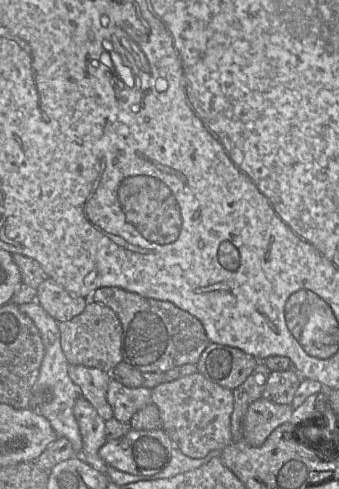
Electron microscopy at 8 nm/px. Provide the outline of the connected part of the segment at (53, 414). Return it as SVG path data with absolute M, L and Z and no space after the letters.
M36 301L21 304L19 305L19 309L22 313L27 315L38 328L45 346L45 355L37 379L37 388L49 388L53 393L53 399L37 407L36 411L47 418L57 436L67 438L75 454L81 456L82 437L77 420L73 414L73 406L75 401L82 396L82 391L69 377L68 367L70 363L67 361L61 347L58 322Z

